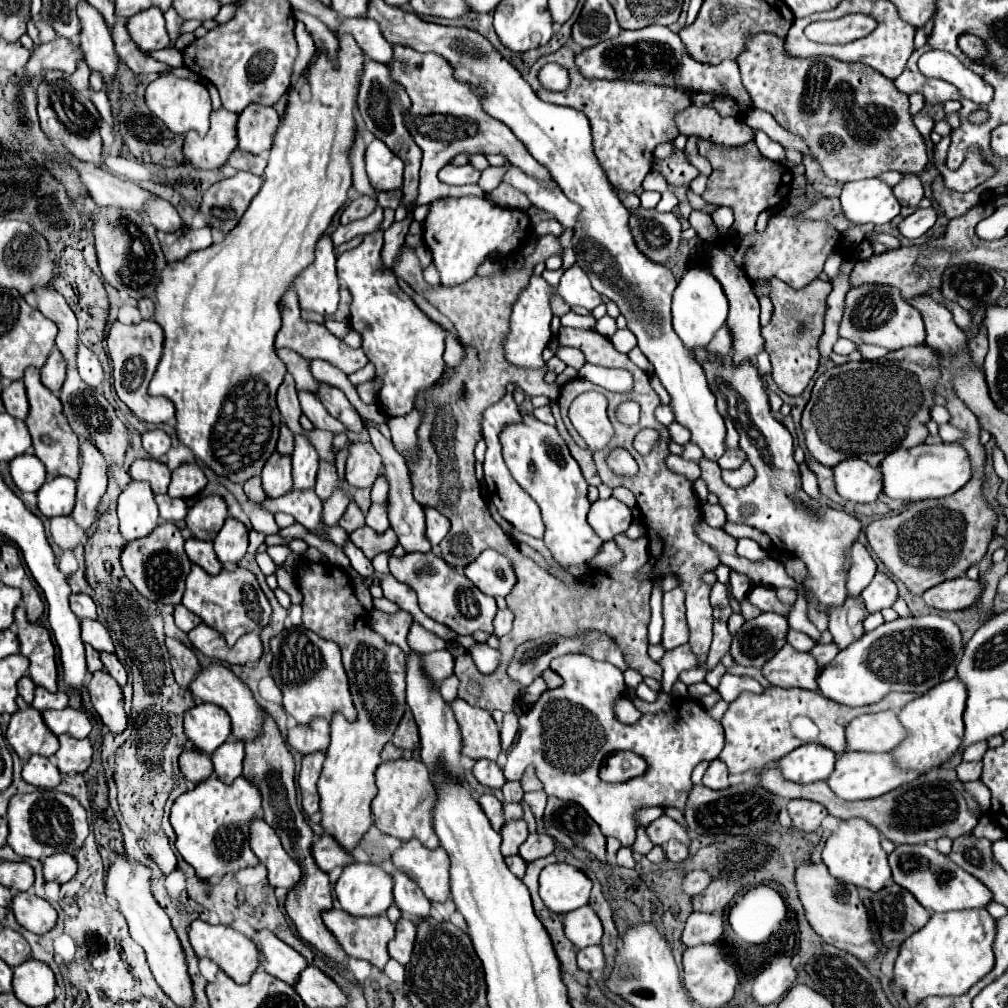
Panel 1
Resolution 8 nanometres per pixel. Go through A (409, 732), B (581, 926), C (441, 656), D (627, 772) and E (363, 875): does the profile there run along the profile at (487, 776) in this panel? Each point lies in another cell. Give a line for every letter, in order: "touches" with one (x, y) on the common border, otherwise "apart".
A: apart
B: apart
C: apart
D: apart
E: apart

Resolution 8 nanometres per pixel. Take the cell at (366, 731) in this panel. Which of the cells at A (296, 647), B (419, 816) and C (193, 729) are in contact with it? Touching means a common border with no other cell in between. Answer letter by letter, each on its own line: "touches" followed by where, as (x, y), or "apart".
A: touches (345, 673)
B: touches (377, 793)
C: apart

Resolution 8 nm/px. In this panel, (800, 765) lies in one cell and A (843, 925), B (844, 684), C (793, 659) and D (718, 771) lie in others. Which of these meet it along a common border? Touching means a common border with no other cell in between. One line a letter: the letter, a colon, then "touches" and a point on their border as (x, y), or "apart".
A: apart
B: apart
C: apart
D: apart

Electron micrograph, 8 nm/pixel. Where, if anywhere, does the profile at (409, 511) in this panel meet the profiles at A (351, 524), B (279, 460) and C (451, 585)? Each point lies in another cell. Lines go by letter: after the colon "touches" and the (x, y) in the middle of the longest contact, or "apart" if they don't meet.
A: apart
B: apart
C: touches (420, 551)

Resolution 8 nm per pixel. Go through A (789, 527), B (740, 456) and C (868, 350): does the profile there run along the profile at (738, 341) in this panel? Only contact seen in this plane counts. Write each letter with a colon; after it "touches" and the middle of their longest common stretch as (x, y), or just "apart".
A: touches (741, 363)
B: apart
C: apart

